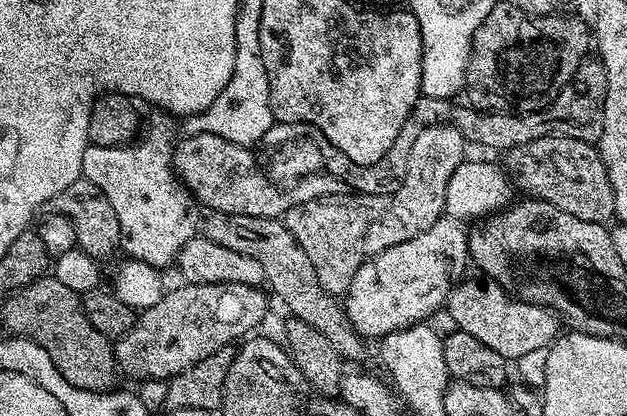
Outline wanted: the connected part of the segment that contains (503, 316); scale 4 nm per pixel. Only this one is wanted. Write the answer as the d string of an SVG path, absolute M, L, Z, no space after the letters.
M490 279L467 280L460 280L452 288L446 312L451 312L456 330L473 335L473 339L481 339L485 347L493 347L493 351L506 357L508 362L515 363L519 357L537 347L550 346L560 336L560 318L550 309L520 301Z

